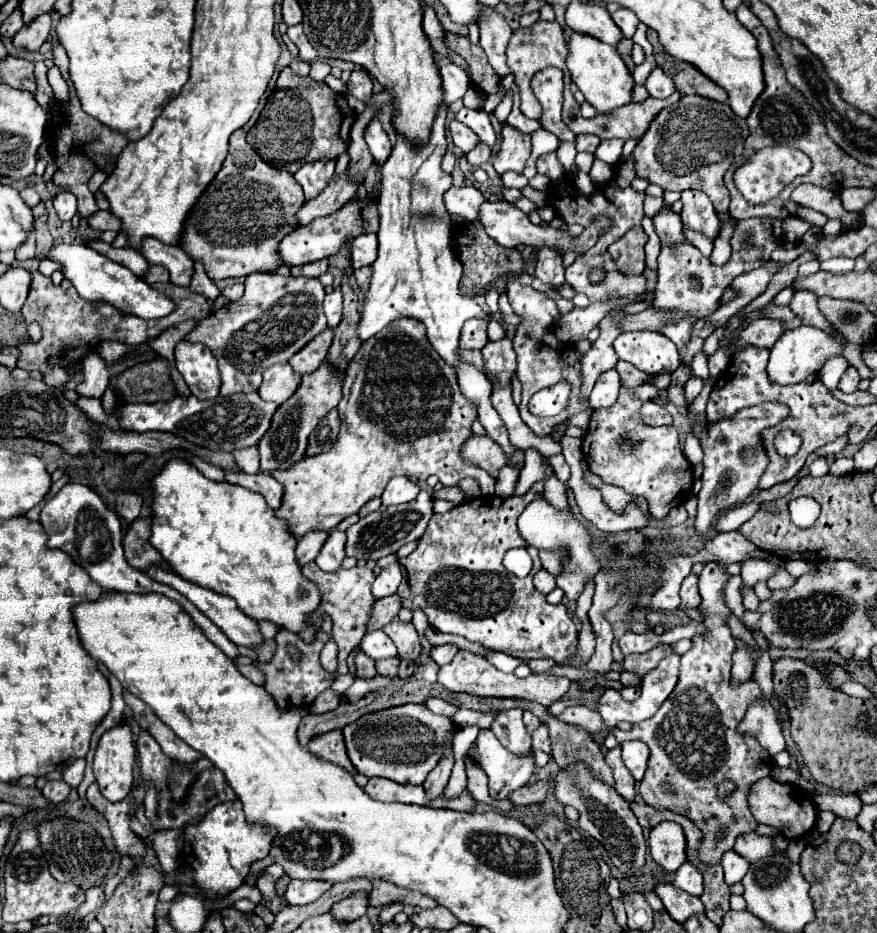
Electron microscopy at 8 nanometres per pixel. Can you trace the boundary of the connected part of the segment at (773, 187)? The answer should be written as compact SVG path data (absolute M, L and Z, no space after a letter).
M772 146L772 148L762 148L756 152L752 158L748 158L734 174L736 178L736 188L744 194L744 198L752 204L764 204L770 198L778 196L784 186L788 186L796 176L802 176L812 168L808 156L800 152L798 148L788 148L788 146Z

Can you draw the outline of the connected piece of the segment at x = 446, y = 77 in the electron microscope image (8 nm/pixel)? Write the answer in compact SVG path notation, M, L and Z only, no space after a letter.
M446 64L444 68L440 68L440 76L442 76L444 98L448 100L448 104L460 100L466 94L470 86L470 78L462 68L458 68L456 64Z

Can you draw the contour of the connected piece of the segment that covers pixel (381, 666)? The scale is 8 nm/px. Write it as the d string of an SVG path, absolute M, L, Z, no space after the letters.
M388 658L388 660L376 660L376 670L382 676L390 676L396 678L398 676L398 666L400 666L400 658Z

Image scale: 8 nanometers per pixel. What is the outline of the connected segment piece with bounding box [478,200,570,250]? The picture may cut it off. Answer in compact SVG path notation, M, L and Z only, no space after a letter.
M500 200L500 202L484 202L478 210L478 220L484 226L486 234L496 240L504 248L514 248L518 244L524 246L552 246L558 248L558 244L566 250L568 238L560 242L560 234L550 228L548 224L534 226L524 212L514 208L512 204Z

